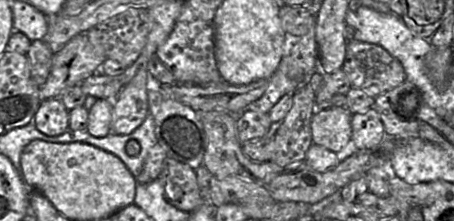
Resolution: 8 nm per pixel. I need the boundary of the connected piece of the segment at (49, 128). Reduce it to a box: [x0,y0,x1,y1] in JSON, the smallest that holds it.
[32,98,69,136]

